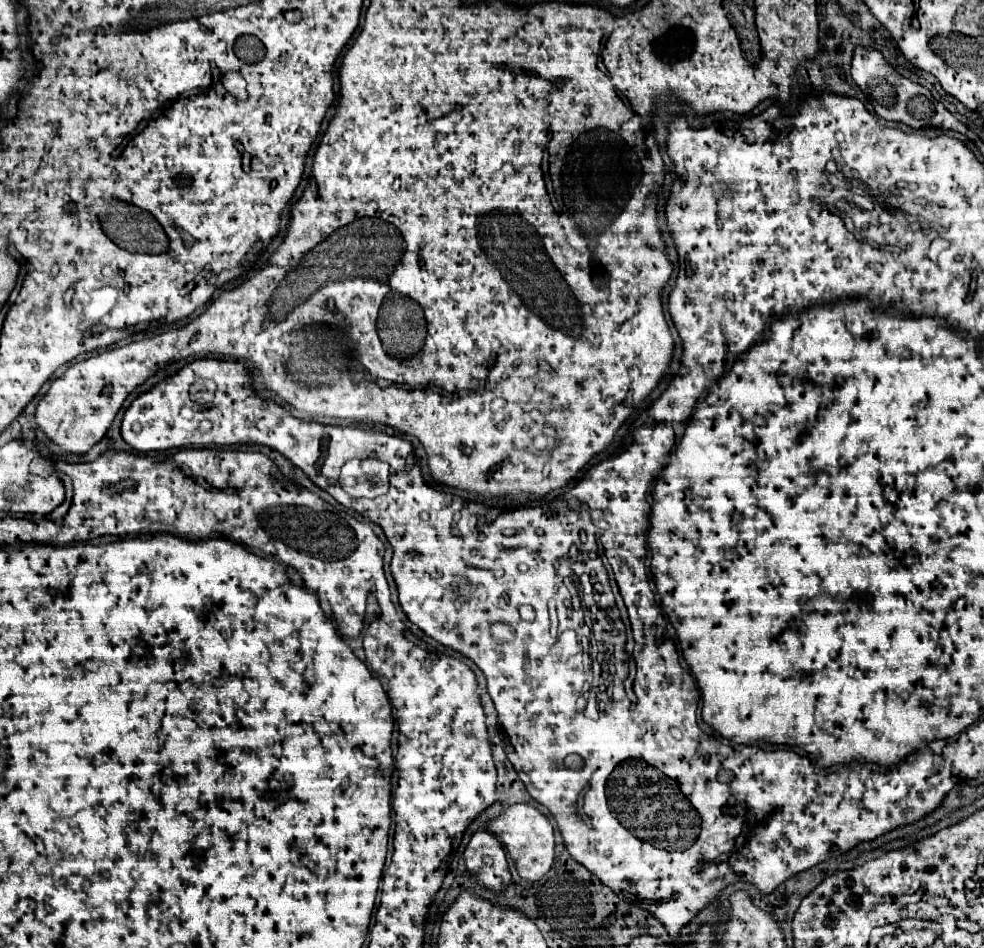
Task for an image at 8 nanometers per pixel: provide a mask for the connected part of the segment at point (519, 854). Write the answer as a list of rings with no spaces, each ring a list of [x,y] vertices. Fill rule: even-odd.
[[[512,805],[498,819],[490,821],[488,829],[496,835],[500,843],[504,843],[522,879],[536,883],[542,875],[550,871],[554,863],[554,829],[538,809],[530,805]]]

